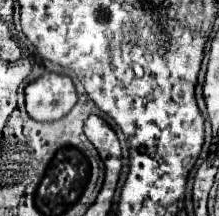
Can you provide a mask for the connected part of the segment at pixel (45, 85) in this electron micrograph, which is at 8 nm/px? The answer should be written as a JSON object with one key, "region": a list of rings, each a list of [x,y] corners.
{"region":[[[45,74],[25,88],[27,112],[37,122],[61,120],[77,102],[75,84],[65,74]]]}

